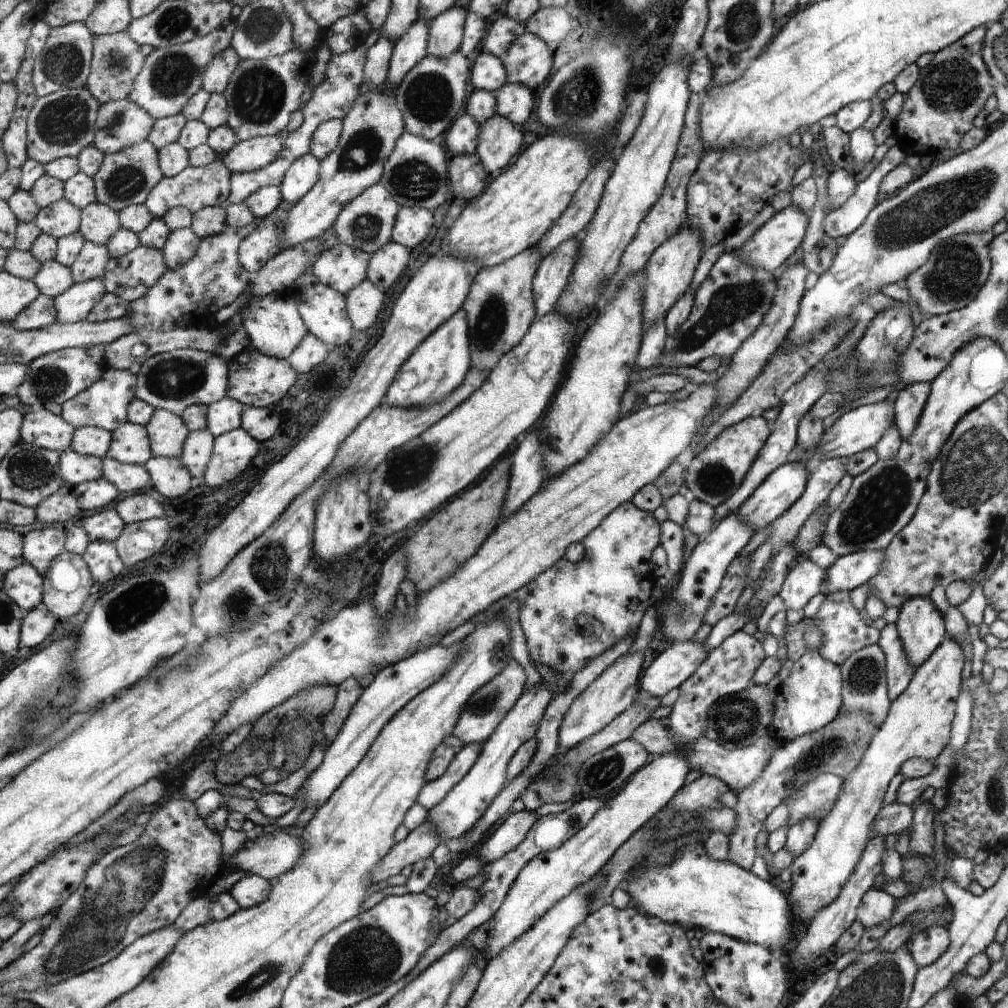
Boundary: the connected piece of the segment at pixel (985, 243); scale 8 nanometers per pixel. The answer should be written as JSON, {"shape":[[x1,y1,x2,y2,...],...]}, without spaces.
{"shape":[[992,230,952,235,938,243,930,251,928,260,904,279,904,287,918,305,923,318,945,315,968,306,975,299,992,270,989,249,993,238]]}

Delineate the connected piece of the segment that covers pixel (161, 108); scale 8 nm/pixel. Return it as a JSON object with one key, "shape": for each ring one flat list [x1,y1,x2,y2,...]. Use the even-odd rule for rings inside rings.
{"shape":[[230,19,205,37,164,49,148,49,145,68,129,98,149,110,156,120,181,115,189,100,205,88,205,72,210,62,231,47,236,28,237,22]]}

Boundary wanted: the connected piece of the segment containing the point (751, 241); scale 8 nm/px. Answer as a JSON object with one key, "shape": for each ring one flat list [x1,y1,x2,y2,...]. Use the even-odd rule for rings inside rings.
{"shape":[[790,204,761,225,736,252,742,254,742,258,745,258,746,263,750,263,754,267,762,267,773,273,801,246,806,236,808,223,808,215,800,207]]}

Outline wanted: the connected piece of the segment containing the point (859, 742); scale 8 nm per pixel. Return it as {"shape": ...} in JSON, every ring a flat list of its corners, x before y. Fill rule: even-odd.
{"shape":[[866,713,839,714,829,725,788,741,778,748,763,768,762,775,754,779,744,790,736,794,734,806,736,820,729,836,727,859,744,870,750,871,756,856,756,836,762,830,766,818,784,800,804,788,814,777,822,773,832,773,841,779,852,774,860,764,878,727]]}

